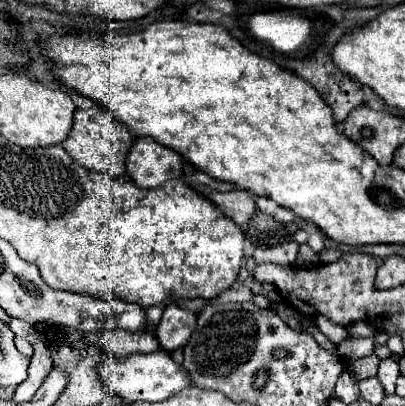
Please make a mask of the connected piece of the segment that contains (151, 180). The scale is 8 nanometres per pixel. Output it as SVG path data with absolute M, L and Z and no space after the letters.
M137 138L127 156L127 174L139 188L159 188L159 184L183 176L183 158L177 152L157 144L153 138Z

